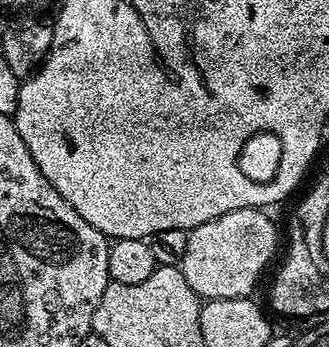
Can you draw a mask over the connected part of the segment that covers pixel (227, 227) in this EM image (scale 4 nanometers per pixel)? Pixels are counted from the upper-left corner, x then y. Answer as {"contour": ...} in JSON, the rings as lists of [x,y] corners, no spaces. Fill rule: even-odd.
{"contour":[[[242,208],[221,214],[221,218],[213,218],[188,231],[189,246],[185,246],[181,267],[185,282],[193,286],[200,298],[209,301],[252,295],[259,275],[274,258],[275,247],[281,244],[281,232],[279,234],[267,215],[261,208]]]}

